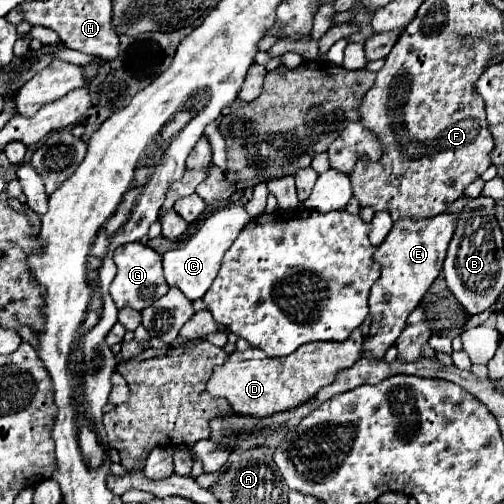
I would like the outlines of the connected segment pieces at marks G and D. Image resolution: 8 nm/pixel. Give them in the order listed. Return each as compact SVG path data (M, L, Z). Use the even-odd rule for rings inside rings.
M125 243L115 249L117 275L111 283L111 297L115 299L119 309L131 307L131 309L143 311L145 307L151 307L157 299L161 299L169 291L169 285L165 283L161 259L163 257L157 251L153 251L151 247L141 245L141 243Z
M357 329L345 343L321 341L307 343L287 357L267 357L261 349L251 349L243 353L231 353L229 361L213 371L207 383L207 391L213 397L225 397L233 411L249 417L269 417L281 411L289 411L303 403L315 399L317 391L335 381L341 369L353 367L363 353L363 333Z

